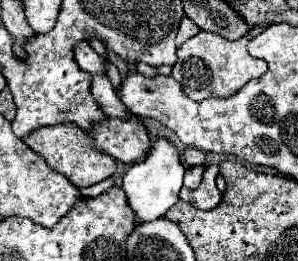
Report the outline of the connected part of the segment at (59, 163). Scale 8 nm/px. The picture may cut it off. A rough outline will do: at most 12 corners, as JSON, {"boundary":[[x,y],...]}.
{"boundary":[[76,124],[38,128],[24,142],[78,188],[116,172]]}

